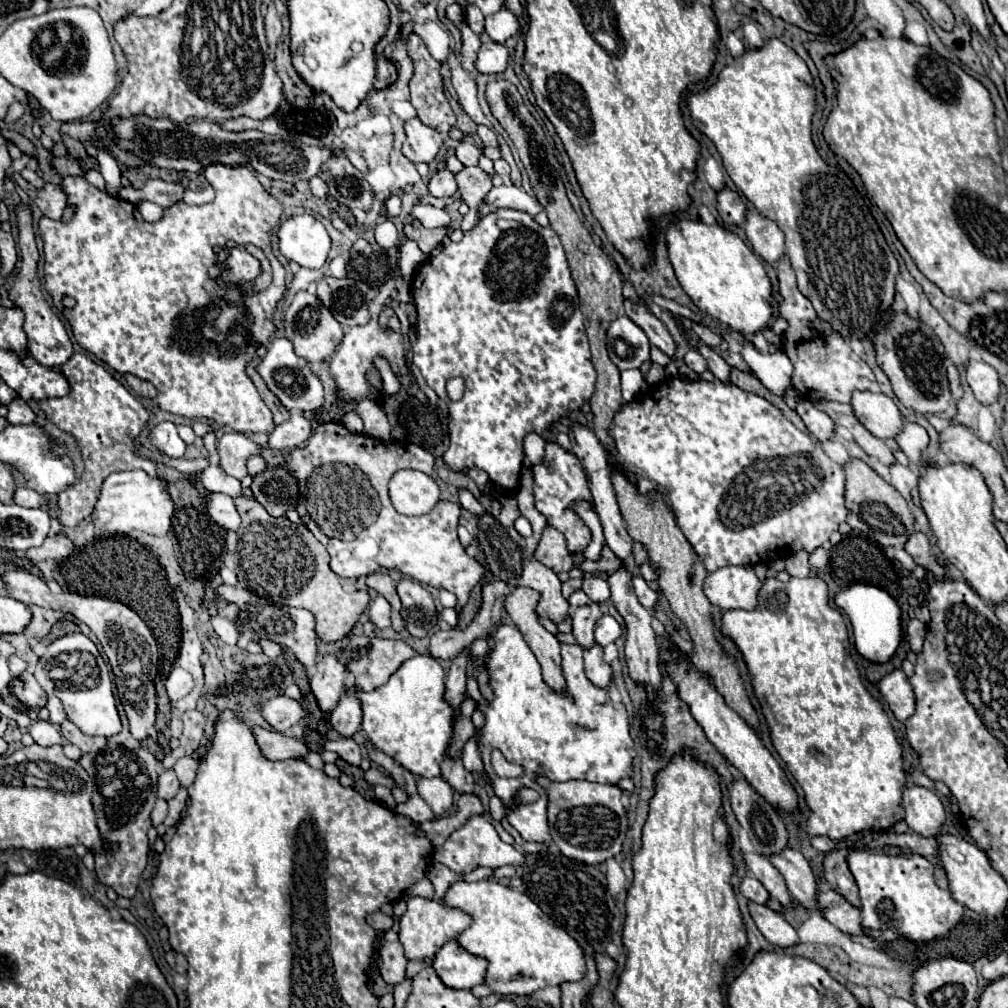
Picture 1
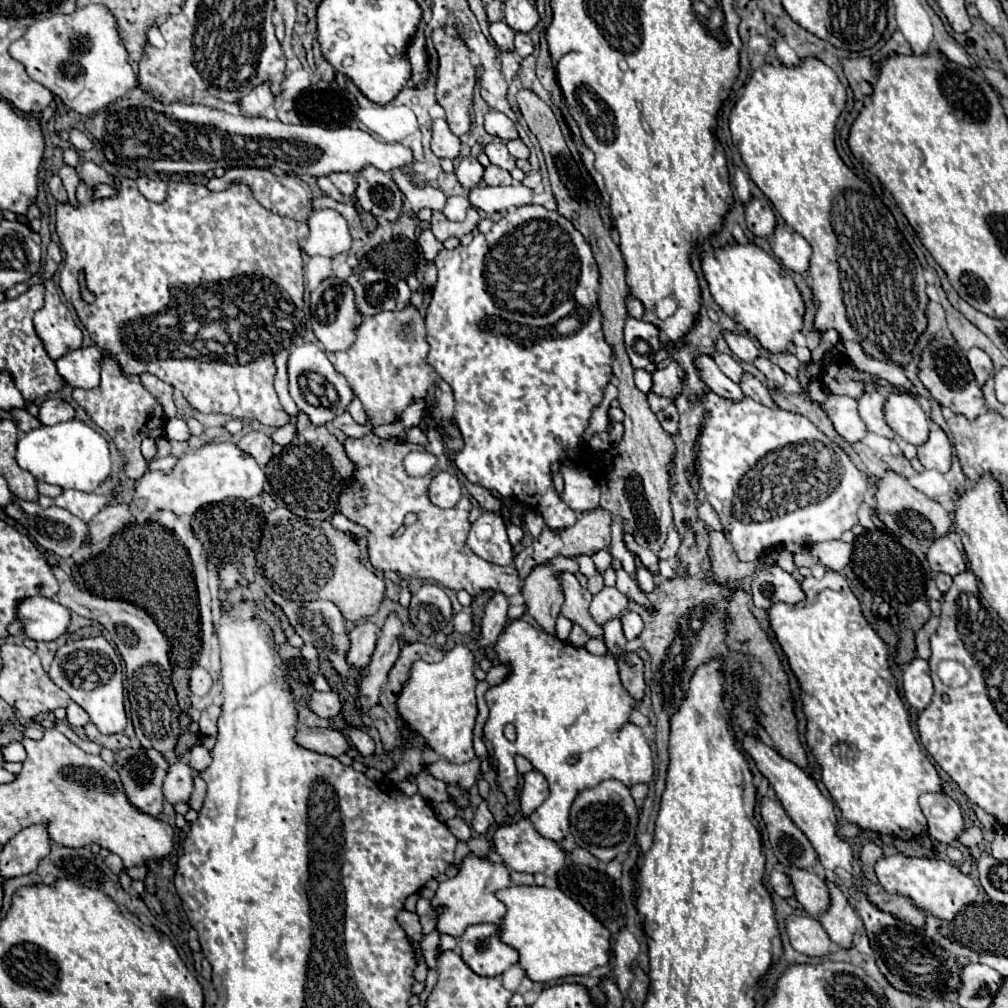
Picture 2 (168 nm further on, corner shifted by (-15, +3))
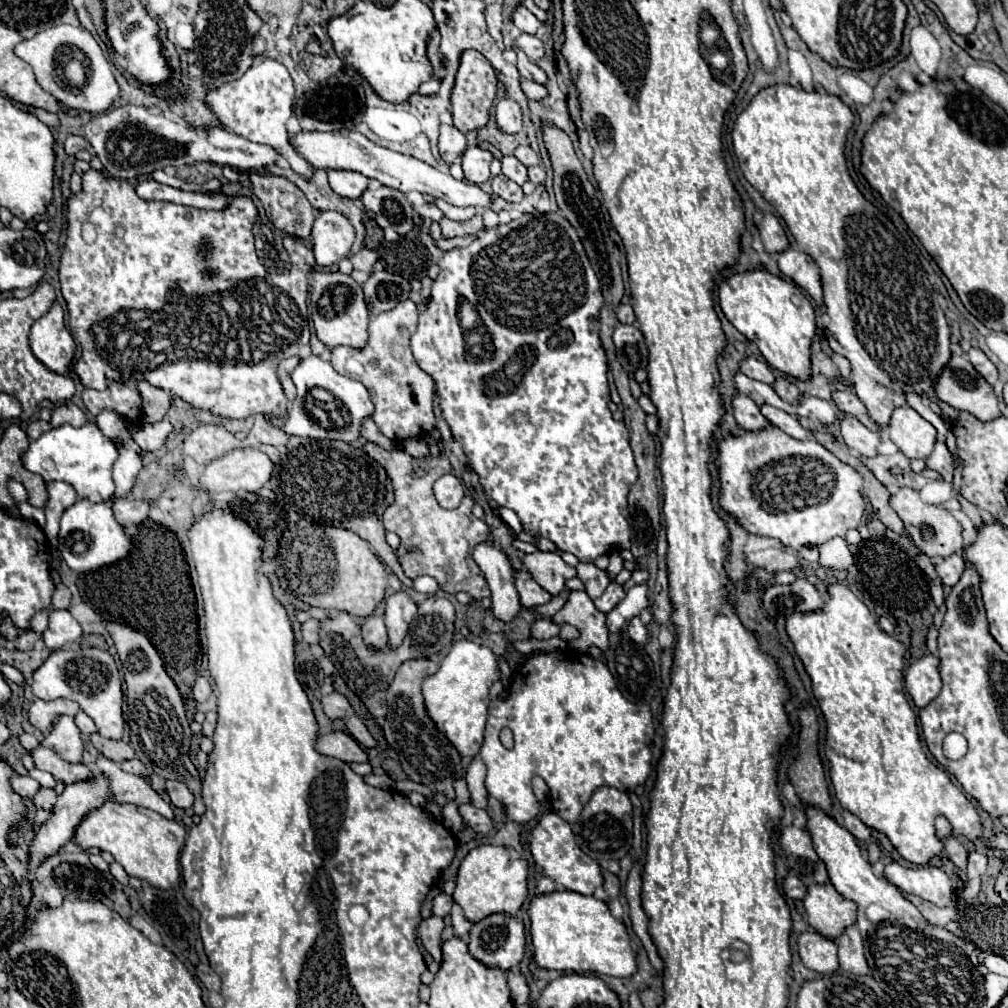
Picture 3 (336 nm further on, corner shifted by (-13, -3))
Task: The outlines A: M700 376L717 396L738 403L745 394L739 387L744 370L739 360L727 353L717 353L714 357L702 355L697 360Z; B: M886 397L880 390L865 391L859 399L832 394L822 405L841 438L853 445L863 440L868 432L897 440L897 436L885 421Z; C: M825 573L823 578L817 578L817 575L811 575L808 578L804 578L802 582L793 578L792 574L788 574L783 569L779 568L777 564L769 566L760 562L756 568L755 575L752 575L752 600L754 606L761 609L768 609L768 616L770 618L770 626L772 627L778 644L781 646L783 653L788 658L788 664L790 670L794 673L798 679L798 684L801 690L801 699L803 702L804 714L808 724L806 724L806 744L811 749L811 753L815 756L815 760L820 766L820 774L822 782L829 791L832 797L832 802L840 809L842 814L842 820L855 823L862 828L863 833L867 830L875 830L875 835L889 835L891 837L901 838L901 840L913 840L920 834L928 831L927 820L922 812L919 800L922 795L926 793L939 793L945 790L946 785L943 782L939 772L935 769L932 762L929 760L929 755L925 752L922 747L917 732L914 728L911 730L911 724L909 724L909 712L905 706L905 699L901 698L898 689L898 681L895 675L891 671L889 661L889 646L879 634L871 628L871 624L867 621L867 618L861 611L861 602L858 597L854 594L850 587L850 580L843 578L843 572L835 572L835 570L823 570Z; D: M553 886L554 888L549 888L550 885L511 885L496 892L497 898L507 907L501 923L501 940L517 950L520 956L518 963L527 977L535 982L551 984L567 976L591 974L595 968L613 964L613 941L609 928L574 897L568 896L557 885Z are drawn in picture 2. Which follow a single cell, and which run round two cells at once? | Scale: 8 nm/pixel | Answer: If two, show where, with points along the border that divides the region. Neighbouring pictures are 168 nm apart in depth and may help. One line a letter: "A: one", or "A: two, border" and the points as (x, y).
A: two, border (713, 357), (712, 360), (718, 367), (729, 378), (738, 383)
B: two, border (858, 399), (857, 411), (868, 431)
C: two, border (800, 582), (805, 593), (804, 599), (796, 603), (777, 602), (767, 608)
D: one

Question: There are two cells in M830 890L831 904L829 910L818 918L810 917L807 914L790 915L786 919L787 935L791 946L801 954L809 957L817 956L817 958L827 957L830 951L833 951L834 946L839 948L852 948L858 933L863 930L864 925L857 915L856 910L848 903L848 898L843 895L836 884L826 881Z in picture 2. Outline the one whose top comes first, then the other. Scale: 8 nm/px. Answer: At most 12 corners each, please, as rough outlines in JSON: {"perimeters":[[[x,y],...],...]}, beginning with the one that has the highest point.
{"perimeters":[[[830,881],[831,904],[819,922],[833,946],[852,948],[864,925]],[[790,915],[786,929],[801,954],[825,959],[834,949],[818,918]]]}

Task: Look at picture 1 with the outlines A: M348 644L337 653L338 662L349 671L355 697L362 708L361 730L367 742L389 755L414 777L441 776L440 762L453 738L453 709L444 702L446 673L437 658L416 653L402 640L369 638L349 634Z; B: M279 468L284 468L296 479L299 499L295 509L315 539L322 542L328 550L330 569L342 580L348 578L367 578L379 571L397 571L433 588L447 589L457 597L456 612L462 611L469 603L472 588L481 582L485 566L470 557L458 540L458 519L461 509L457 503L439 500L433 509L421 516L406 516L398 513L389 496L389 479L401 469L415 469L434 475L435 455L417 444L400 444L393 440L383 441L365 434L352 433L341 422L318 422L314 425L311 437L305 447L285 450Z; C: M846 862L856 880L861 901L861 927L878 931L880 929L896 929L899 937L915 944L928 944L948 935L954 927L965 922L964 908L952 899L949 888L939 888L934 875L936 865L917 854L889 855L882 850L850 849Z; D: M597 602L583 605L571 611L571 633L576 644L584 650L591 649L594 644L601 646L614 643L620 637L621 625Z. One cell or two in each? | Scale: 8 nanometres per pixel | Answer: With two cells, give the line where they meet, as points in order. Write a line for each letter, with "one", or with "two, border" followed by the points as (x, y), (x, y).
A: two, border (416, 653), (408, 658), (385, 683), (368, 691), (358, 687), (355, 688)
B: one
C: one
D: two, border (604, 610), (594, 623), (593, 637), (596, 643)

